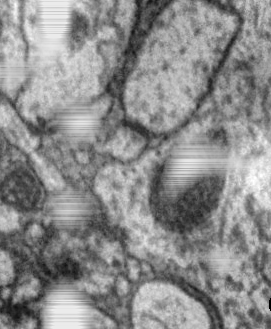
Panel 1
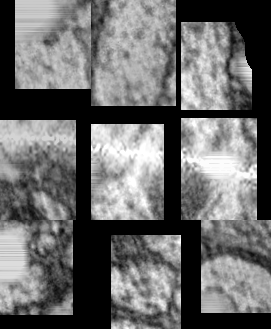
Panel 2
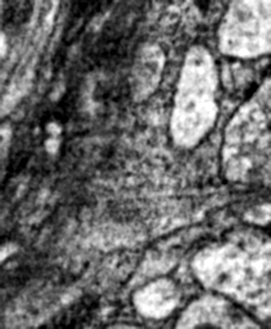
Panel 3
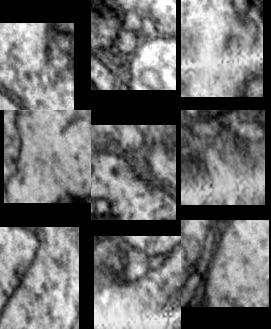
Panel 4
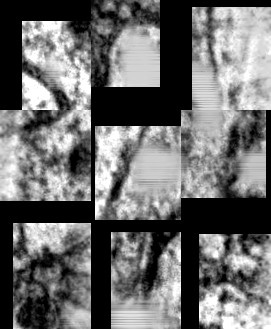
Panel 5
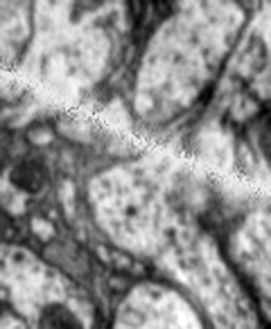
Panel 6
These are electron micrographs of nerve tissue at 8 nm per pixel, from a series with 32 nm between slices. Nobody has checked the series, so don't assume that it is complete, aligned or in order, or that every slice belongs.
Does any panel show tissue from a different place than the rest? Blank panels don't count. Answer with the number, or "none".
3

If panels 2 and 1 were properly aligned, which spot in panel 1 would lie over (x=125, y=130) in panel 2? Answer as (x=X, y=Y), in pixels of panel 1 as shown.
(x=163, y=119)

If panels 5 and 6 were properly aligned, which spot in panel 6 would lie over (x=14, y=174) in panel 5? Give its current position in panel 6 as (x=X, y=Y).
(x=111, y=203)

